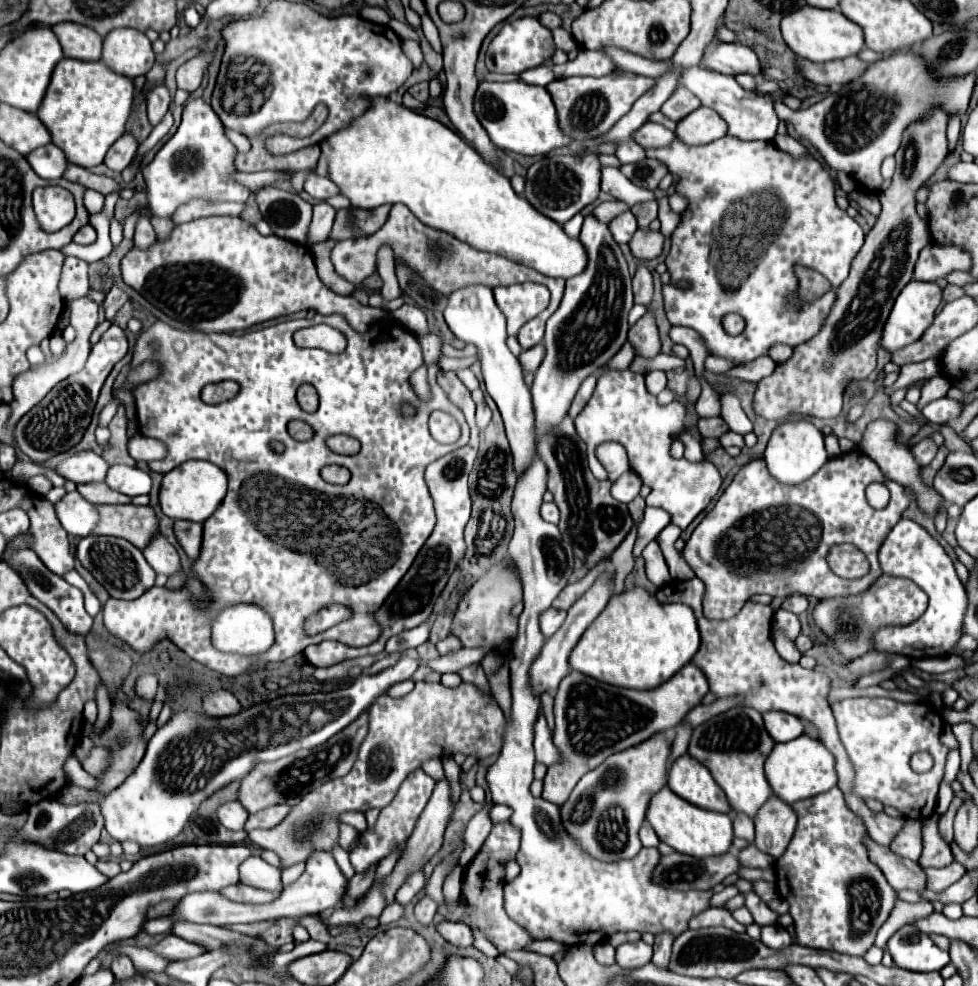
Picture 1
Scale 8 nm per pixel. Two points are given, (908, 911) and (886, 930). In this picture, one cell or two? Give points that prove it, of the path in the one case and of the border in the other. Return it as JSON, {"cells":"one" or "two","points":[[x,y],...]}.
{"cells":"one","points":[[896,920]]}

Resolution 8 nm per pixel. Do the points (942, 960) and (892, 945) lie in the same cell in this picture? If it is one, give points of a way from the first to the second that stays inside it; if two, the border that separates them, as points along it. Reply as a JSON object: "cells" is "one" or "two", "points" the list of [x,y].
{"cells":"one","points":[[923,952],[905,957]]}

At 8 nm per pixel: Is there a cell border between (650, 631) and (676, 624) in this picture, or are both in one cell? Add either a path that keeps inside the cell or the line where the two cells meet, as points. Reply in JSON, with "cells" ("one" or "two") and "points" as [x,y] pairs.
{"cells":"one","points":[[674,622]]}

